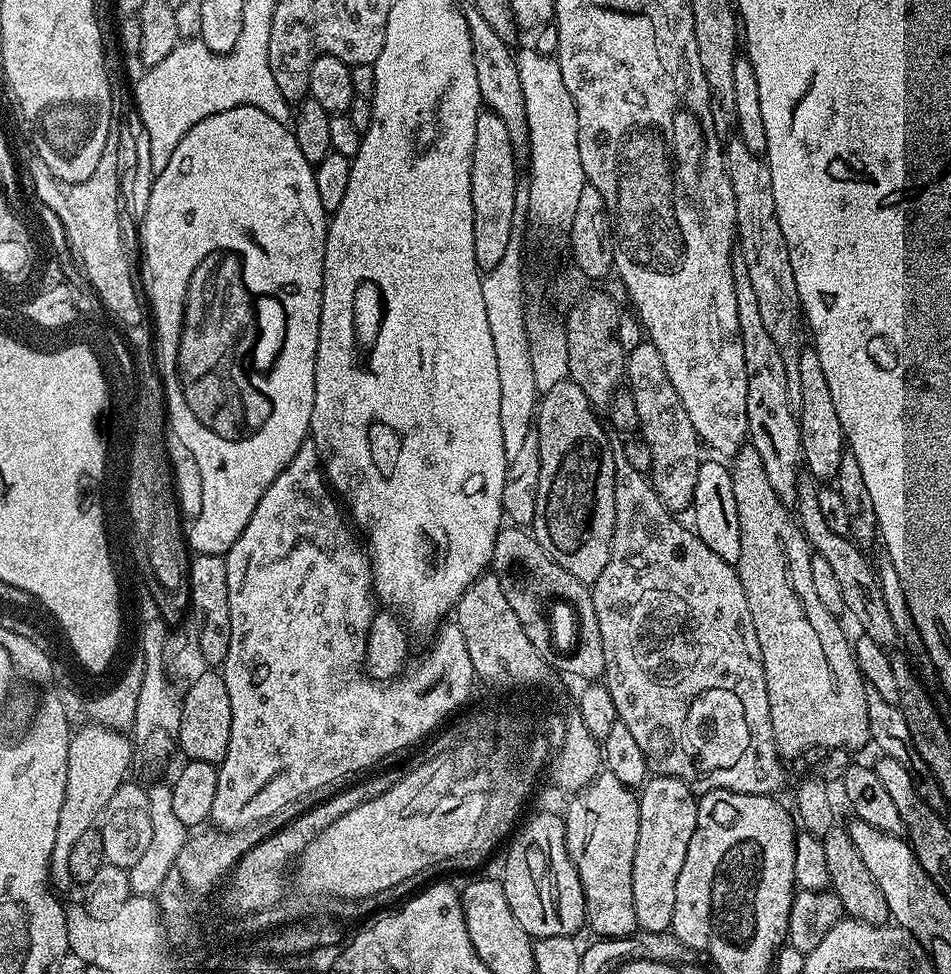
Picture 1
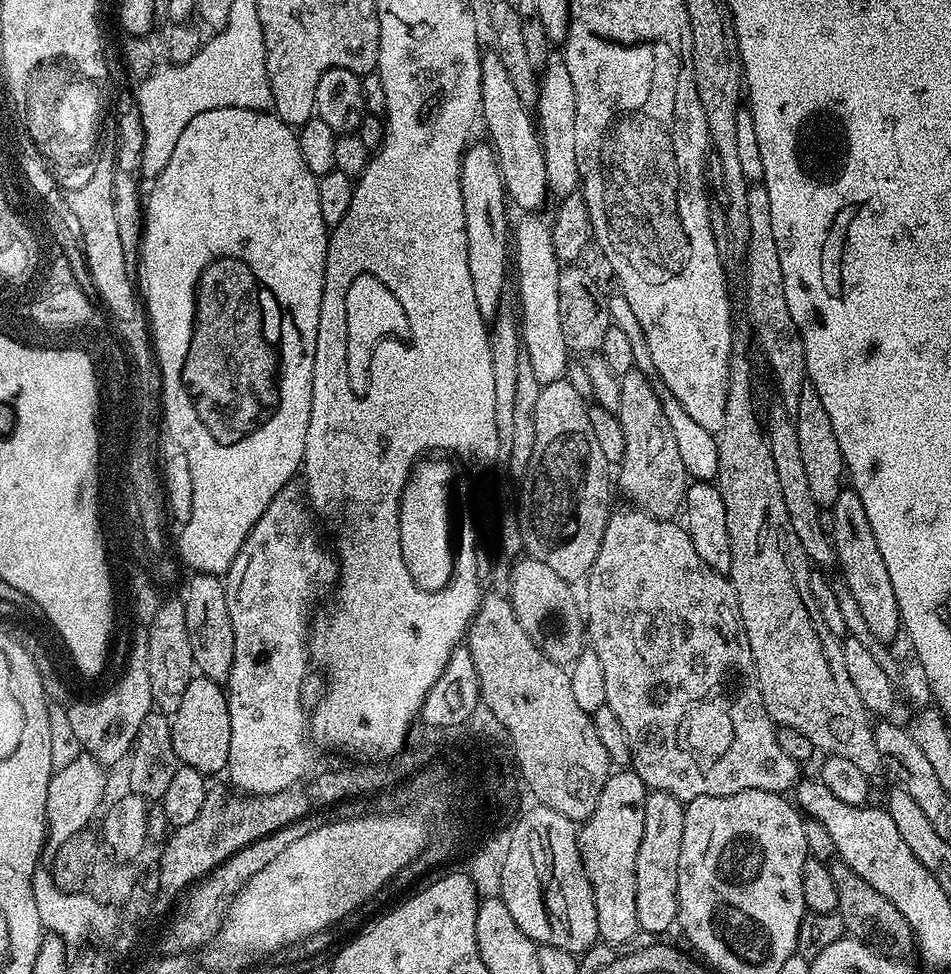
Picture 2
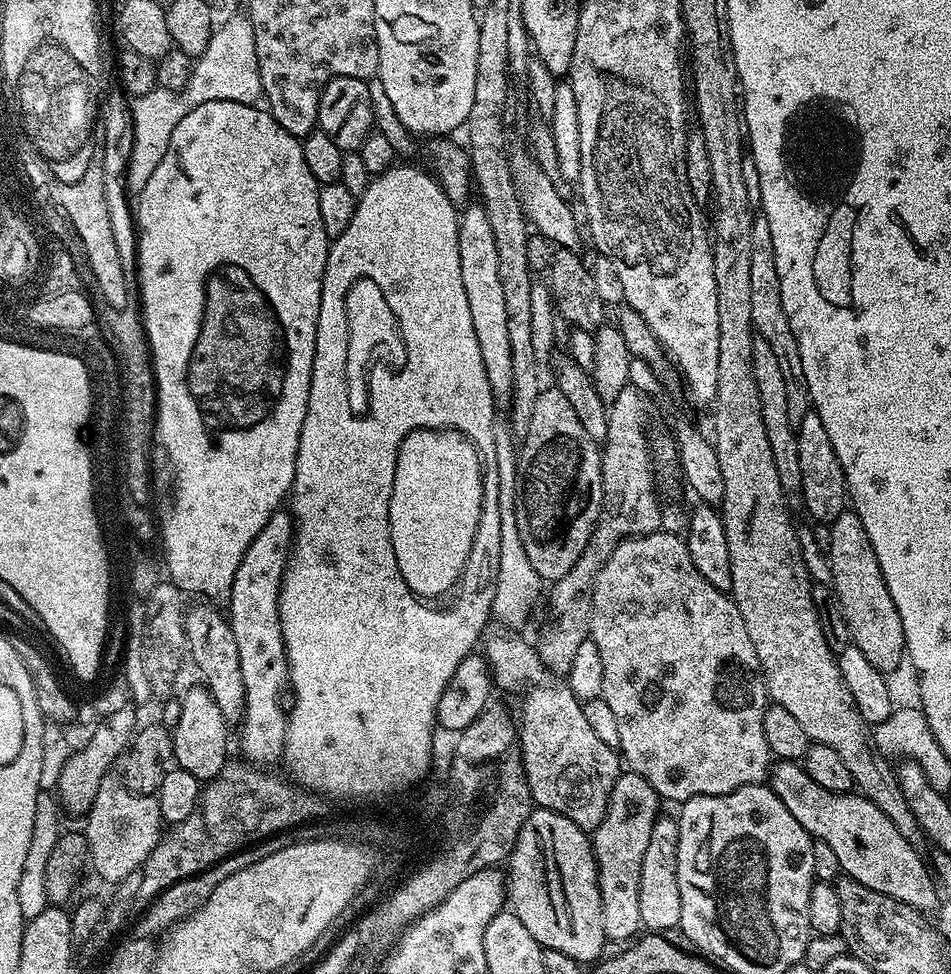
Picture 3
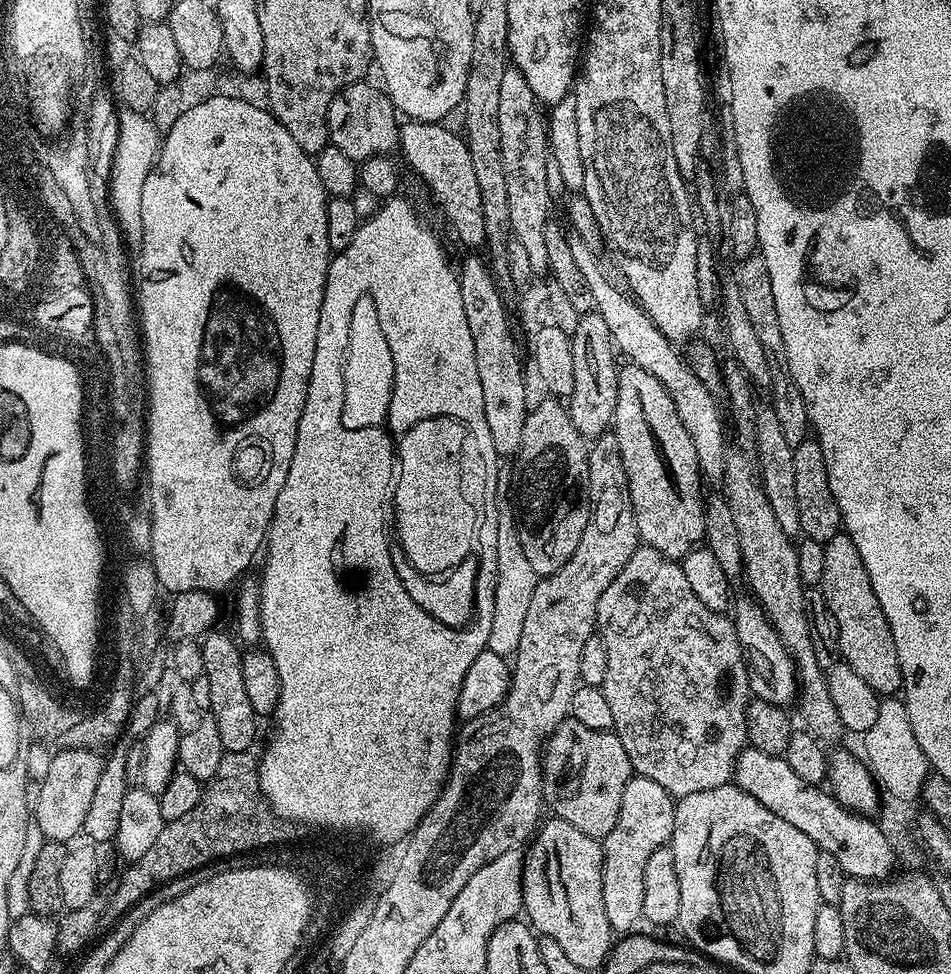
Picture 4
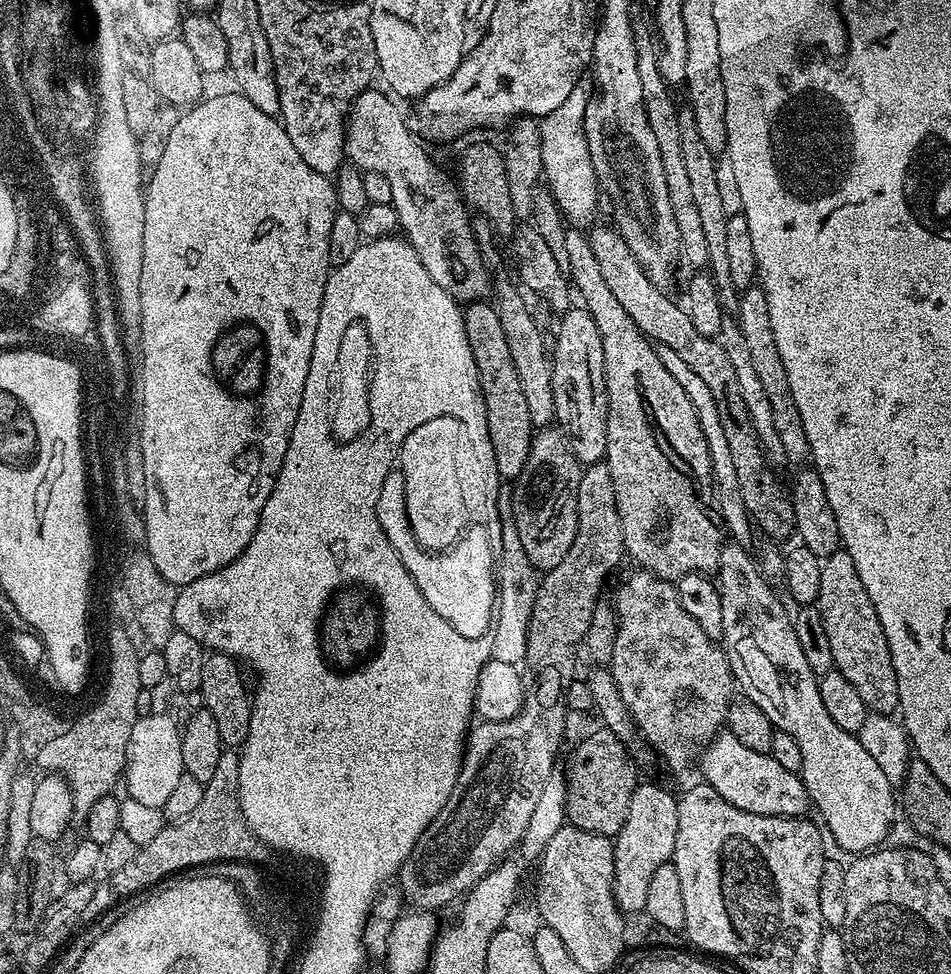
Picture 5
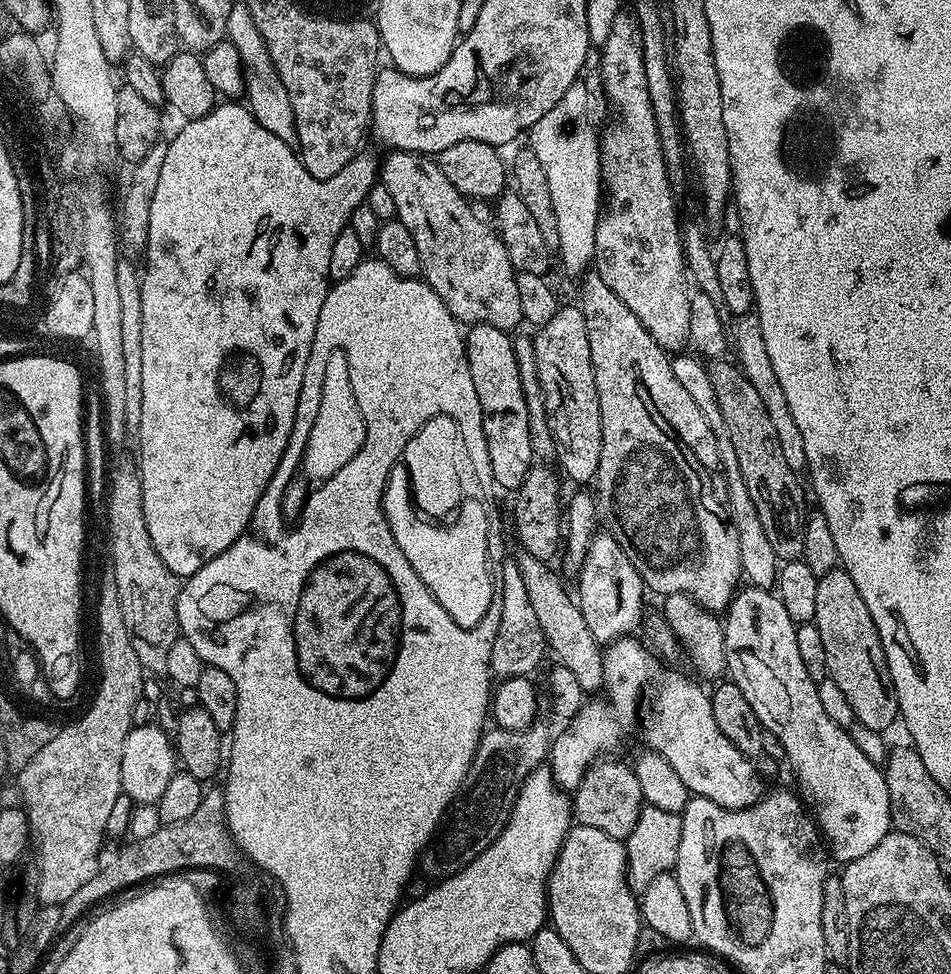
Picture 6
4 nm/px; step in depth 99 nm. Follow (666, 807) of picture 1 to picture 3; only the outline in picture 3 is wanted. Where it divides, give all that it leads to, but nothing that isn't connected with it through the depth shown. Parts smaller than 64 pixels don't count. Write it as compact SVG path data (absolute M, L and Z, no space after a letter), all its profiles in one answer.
M661 814L650 830L650 842L642 858L642 878L638 886L642 925L649 933L667 934L679 929L682 918L682 894L678 890L678 819Z

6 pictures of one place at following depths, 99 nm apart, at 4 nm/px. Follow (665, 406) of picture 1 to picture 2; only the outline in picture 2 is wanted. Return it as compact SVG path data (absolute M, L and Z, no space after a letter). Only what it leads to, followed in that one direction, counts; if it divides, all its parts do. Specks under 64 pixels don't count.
M635 370L631 372L625 372L619 377L620 389L622 390L622 402L620 403L620 410L618 417L620 419L620 428L622 436L625 438L625 457L622 458L620 464L618 465L618 471L620 471L620 488L633 500L635 507L641 512L650 514L654 518L659 520L670 520L673 519L677 514L676 511L681 511L682 505L684 503L684 497L687 493L688 486L690 483L690 477L686 470L686 466L682 464L681 455L678 454L677 443L674 440L674 433L670 430L670 423L667 422L665 411L662 408L662 402L660 401L658 388L655 383L651 384L652 381L647 375L644 375L642 372L637 372Z

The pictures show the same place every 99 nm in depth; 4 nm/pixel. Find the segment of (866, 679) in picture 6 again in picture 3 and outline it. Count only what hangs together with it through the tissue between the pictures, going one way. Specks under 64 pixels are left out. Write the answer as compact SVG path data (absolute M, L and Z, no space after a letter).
M846 510L838 514L827 532L826 555L833 571L830 588L844 617L844 624L848 627L851 643L862 650L866 658L870 658L879 672L892 674L899 666L900 659L903 661L906 656L902 618L898 618L898 606L894 606L894 598L890 598L890 590L886 590L874 546L870 546L870 538L866 538L866 528L862 526L862 520L855 510Z

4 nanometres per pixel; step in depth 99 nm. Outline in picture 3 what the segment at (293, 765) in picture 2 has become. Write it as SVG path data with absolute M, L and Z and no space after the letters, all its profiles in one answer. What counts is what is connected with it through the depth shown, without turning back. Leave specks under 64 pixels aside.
M287 511L275 512L258 530L258 538L250 542L250 550L234 574L232 593L226 605L228 625L234 630L238 646L238 662L242 662L242 682L246 686L246 710L239 725L243 759L256 766L268 766L284 755L284 739L288 729L286 708L280 703L289 691L288 654L280 635L280 582L292 550L294 525Z

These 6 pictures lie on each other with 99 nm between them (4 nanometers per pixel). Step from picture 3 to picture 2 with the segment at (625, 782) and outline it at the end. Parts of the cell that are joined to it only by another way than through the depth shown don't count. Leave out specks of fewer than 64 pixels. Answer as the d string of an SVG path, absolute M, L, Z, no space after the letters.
M616 770L609 775L606 786L602 786L602 798L598 798L598 806L594 814L590 814L588 820L583 821L582 827L578 832L580 842L580 857L584 863L586 874L590 878L590 886L594 890L594 906L598 910L598 937L606 944L624 944L631 945L635 936L640 932L640 923L638 922L638 890L636 889L636 867L638 866L638 848L642 846L642 830L646 826L646 798L650 789L638 778L638 774L631 770Z

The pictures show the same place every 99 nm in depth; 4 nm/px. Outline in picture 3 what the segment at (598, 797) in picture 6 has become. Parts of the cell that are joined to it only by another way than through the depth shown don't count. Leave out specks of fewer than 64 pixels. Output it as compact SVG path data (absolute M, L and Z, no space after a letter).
M499 631L483 641L482 655L488 661L495 687L520 696L518 743L532 803L570 818L579 828L594 830L606 814L610 790L620 777L621 757L617 749L606 746L590 730L582 701L544 665L539 651L515 631Z

